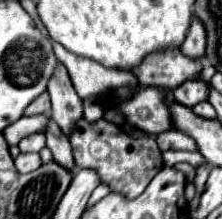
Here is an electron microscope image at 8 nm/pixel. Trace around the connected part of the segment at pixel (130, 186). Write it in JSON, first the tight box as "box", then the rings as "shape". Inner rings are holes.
{"box":[70,119,162,199],"shape":[[[78,119],[70,133],[70,145],[78,169],[96,169],[102,183],[108,183],[112,191],[122,193],[128,199],[138,197],[162,169],[162,157],[154,137],[130,137],[106,119],[98,119],[92,123],[88,123],[86,119]]]}

